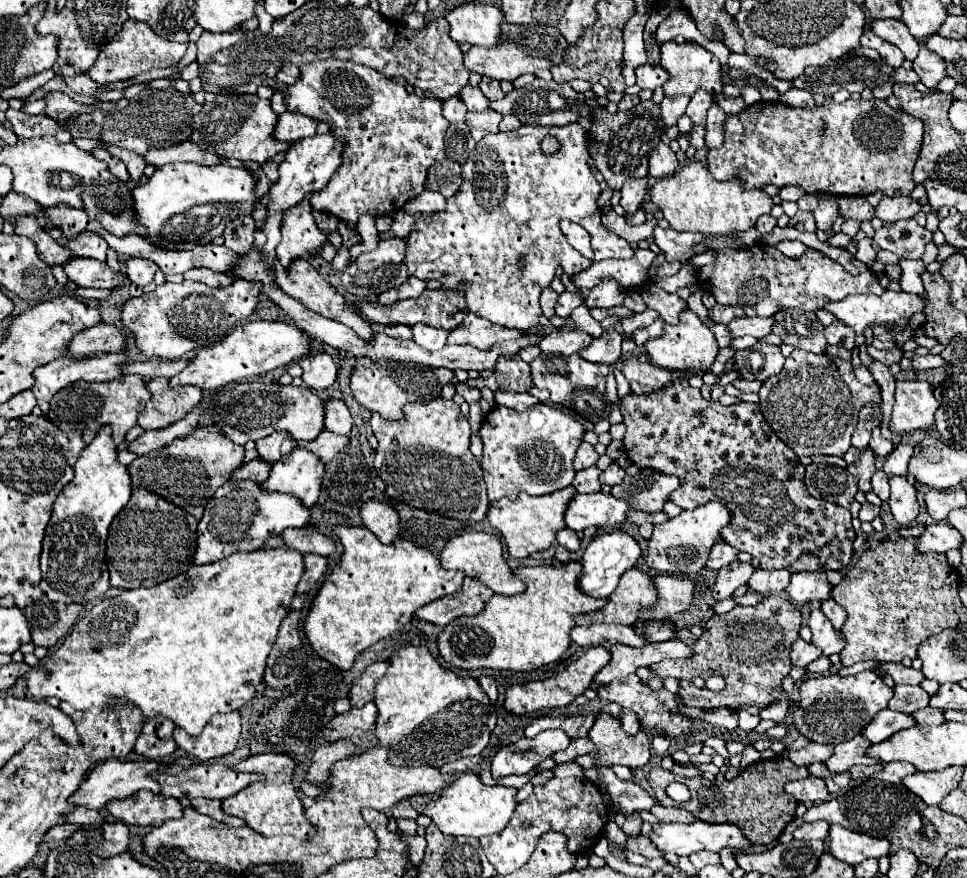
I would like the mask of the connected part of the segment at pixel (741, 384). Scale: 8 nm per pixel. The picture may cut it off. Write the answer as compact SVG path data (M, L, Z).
M737 378L735 382L733 382L733 386L737 388L737 390L741 390L741 392L753 392L753 394L757 394L759 392L763 382L759 380L743 380L743 378Z

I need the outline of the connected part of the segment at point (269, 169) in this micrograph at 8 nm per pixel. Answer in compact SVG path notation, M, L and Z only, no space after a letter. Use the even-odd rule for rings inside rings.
M279 152L279 154L275 154L269 162L265 162L265 164L261 166L261 170L265 172L265 176L267 176L271 182L277 182L277 178L279 178L277 168L279 168L279 164L283 162L283 158L285 158L285 152Z

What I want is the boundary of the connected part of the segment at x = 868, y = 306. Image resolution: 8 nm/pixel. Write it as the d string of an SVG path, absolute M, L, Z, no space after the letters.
M885 290L881 296L847 296L823 308L857 334L863 334L869 324L895 324L921 312L923 306L923 300L915 294Z

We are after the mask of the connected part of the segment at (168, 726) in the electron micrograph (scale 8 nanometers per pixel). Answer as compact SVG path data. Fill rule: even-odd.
M163 716L151 718L143 724L141 736L135 742L135 752L141 756L147 756L149 760L159 760L159 758L167 758L175 752L175 740L171 738L175 726L173 722L169 722Z

